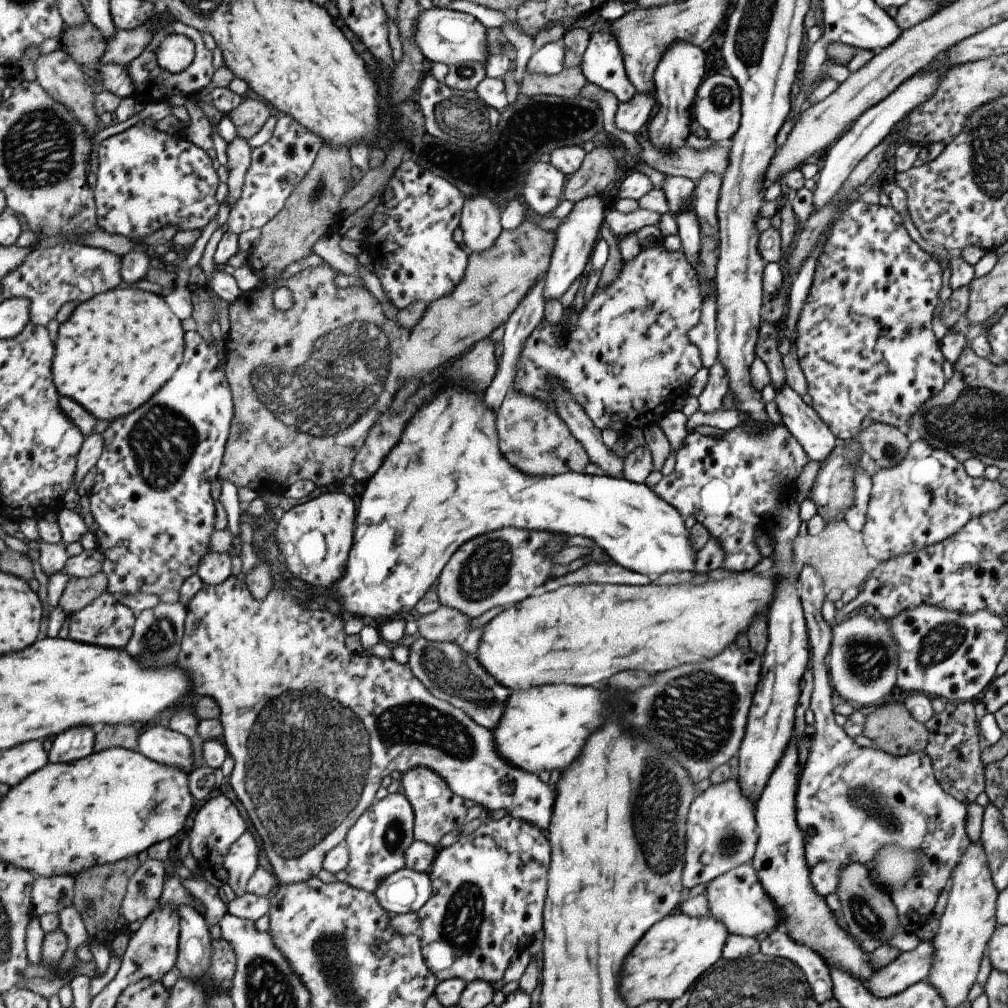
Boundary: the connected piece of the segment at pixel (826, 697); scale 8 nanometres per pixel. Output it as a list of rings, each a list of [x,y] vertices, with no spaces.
[[[804,566],[804,570],[799,572],[797,587],[808,629],[811,650],[809,664],[814,679],[809,708],[815,716],[815,734],[808,744],[808,758],[796,793],[796,820],[804,834],[810,882],[814,890],[825,897],[838,890],[840,874],[846,866],[850,866],[853,862],[865,863],[870,868],[874,866],[878,878],[876,882],[880,882],[892,894],[891,898],[897,908],[900,924],[904,926],[904,930],[914,931],[926,924],[924,920],[933,916],[938,897],[944,889],[949,888],[951,874],[964,851],[971,844],[966,832],[968,805],[942,790],[934,776],[933,762],[925,751],[895,757],[874,746],[862,747],[846,734],[844,727],[836,724],[835,706],[831,702],[834,692],[827,669],[827,658],[831,652],[832,627],[821,615],[821,608],[826,601],[822,578],[812,566]]]

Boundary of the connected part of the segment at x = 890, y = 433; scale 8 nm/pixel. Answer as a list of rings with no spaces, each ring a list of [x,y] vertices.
[[[872,423],[859,431],[857,440],[878,468],[890,468],[902,462],[911,445],[903,430],[884,423]]]

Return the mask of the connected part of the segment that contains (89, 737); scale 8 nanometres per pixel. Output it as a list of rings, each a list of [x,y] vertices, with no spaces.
[[[84,726],[70,728],[54,740],[48,760],[56,762],[56,764],[64,764],[64,762],[74,762],[74,760],[86,758],[90,752],[94,753],[92,744],[94,744],[94,732],[90,728],[84,728]]]

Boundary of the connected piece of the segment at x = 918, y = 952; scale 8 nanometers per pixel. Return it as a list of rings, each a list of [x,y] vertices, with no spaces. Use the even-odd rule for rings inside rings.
[[[934,940],[920,942],[911,951],[901,953],[894,962],[874,972],[865,987],[872,996],[886,998],[898,994],[915,982],[928,978],[934,960]]]

